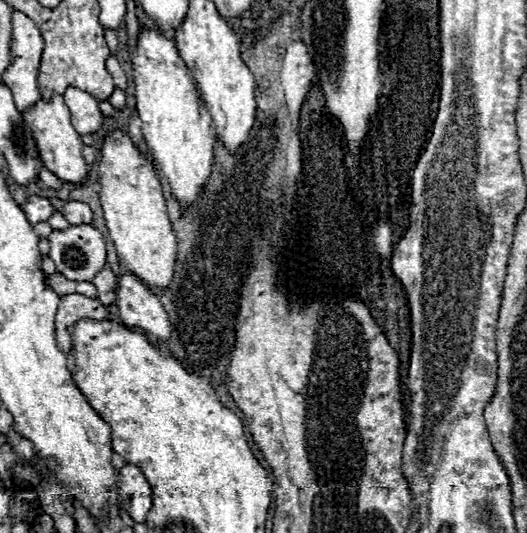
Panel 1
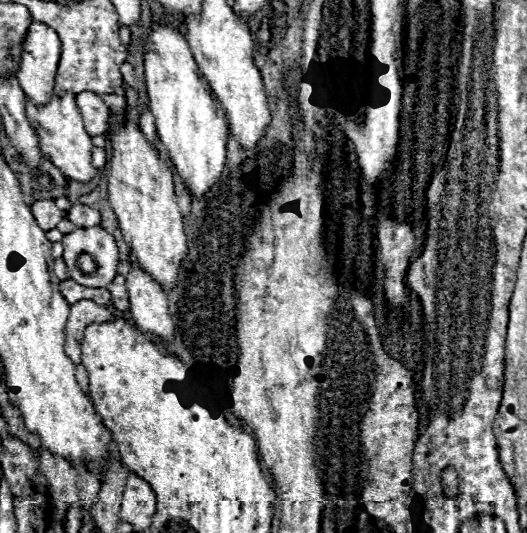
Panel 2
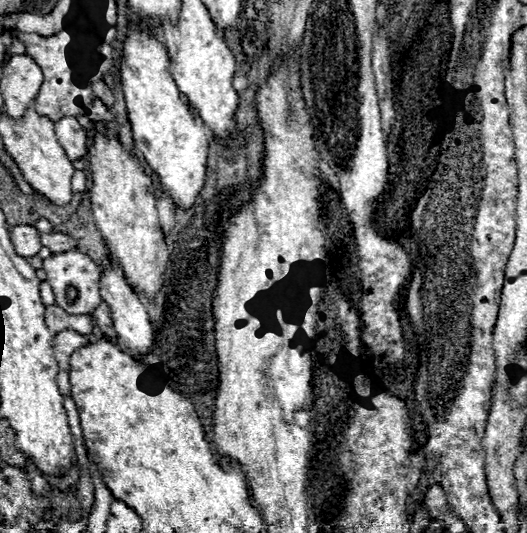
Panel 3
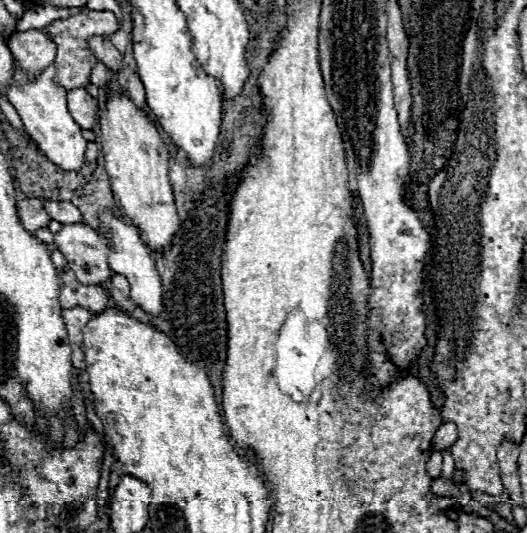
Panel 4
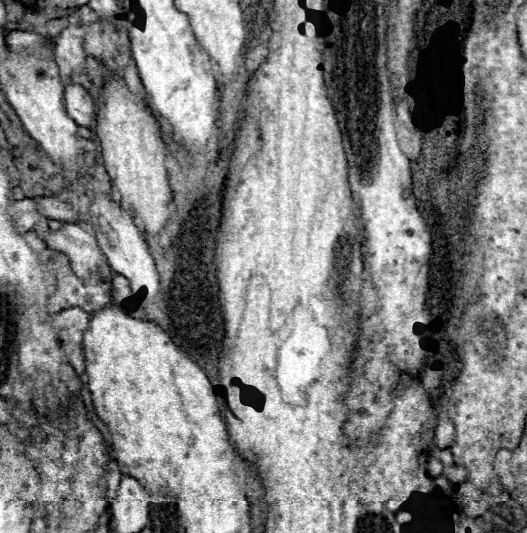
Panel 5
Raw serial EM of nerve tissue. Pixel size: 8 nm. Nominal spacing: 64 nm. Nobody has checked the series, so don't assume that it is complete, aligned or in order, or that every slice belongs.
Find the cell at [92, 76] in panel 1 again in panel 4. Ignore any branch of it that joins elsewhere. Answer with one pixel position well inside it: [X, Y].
[74, 61]

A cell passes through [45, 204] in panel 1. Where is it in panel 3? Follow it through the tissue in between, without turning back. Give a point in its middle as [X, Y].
[26, 240]

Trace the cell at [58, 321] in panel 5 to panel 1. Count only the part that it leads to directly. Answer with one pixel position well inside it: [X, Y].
[74, 308]

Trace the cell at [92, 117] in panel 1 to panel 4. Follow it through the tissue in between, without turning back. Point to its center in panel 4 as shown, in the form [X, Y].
[83, 108]

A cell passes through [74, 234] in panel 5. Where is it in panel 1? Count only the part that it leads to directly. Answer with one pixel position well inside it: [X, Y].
[79, 253]

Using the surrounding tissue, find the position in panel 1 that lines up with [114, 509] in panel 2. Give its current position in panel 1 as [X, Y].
[107, 501]

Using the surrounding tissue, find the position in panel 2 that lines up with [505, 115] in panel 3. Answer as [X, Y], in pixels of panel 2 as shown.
[521, 92]

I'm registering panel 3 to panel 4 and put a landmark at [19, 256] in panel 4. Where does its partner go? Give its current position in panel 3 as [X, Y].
[4, 284]

